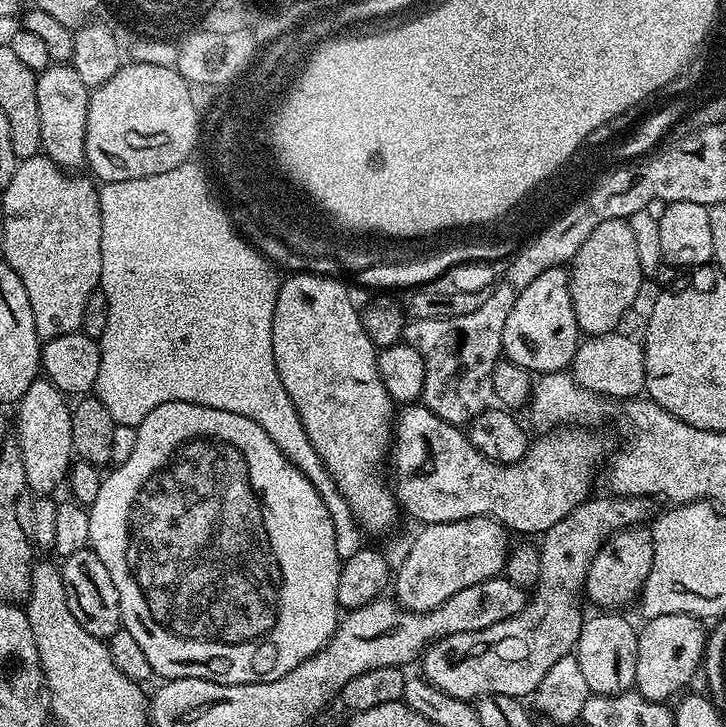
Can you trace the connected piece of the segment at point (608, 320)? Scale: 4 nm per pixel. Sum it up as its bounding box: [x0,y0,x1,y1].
[580,219,646,336]

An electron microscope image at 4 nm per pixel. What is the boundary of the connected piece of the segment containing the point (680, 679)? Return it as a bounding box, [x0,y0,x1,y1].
[635,614,705,701]

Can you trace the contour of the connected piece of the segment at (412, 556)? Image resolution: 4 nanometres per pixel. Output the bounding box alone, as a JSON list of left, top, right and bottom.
[394,516,510,612]

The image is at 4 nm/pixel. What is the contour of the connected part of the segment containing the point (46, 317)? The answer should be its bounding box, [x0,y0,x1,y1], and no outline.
[2,155,102,341]

